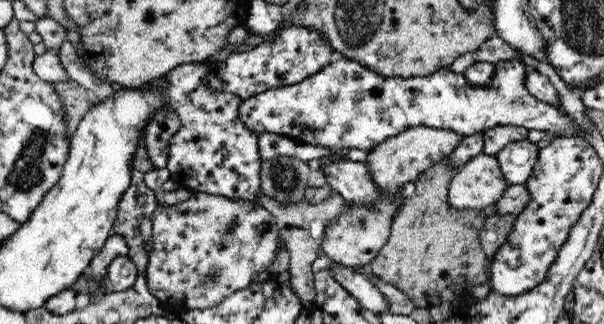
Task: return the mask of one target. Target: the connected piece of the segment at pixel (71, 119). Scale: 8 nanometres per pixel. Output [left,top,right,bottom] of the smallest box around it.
[53,80,96,140]

